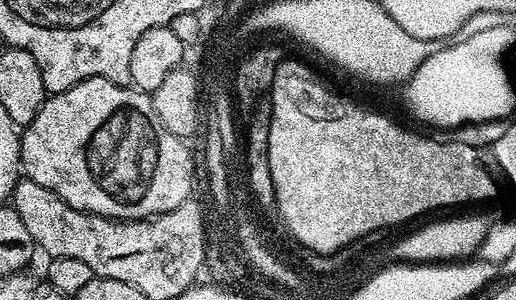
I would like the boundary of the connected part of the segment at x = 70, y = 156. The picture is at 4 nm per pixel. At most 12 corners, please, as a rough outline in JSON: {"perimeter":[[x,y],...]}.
{"perimeter":[[133,86],[53,93],[25,179],[110,220],[191,199],[194,156]]}

